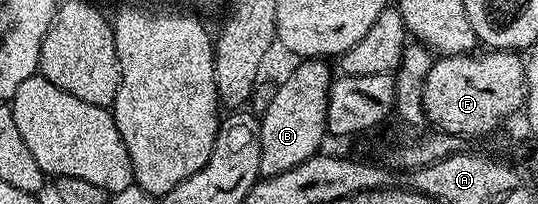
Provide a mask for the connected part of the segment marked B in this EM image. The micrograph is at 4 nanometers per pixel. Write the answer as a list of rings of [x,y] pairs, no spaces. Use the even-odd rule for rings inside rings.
[[[303,59],[299,66],[280,83],[267,105],[267,110],[259,117],[259,138],[261,139],[260,178],[281,175],[305,159],[320,152],[323,137],[327,131],[327,104],[331,94],[333,72],[326,60]]]

